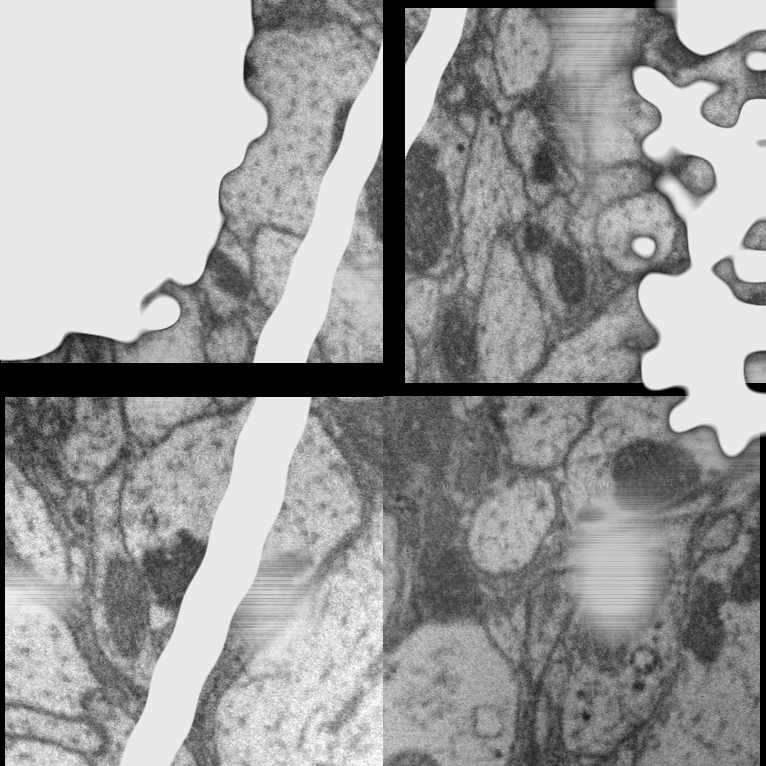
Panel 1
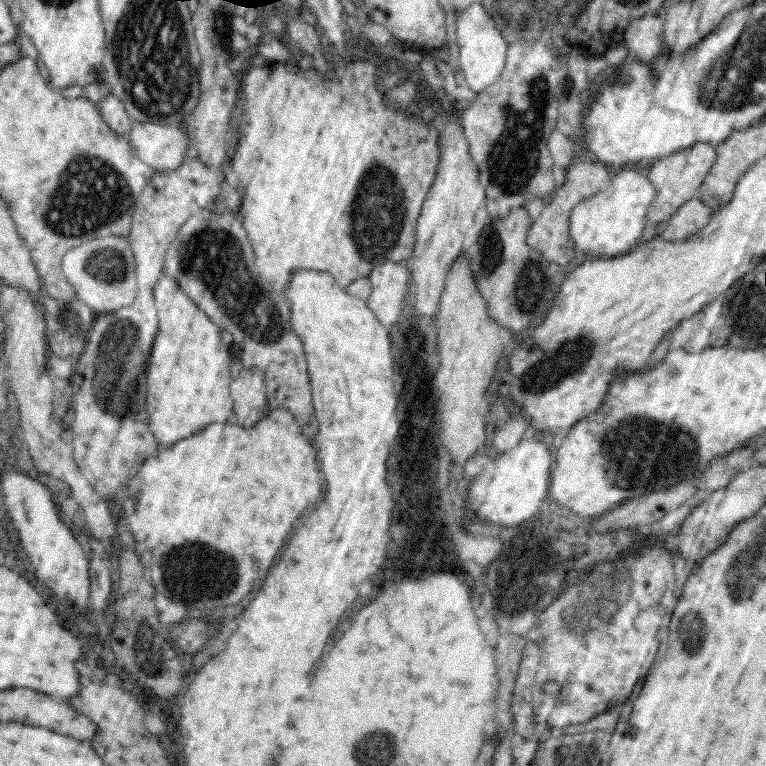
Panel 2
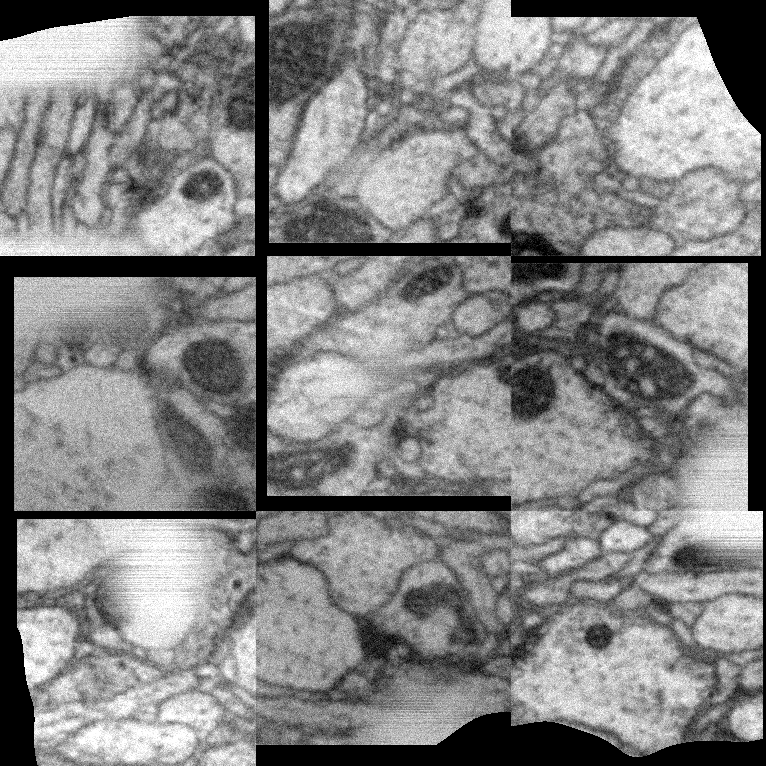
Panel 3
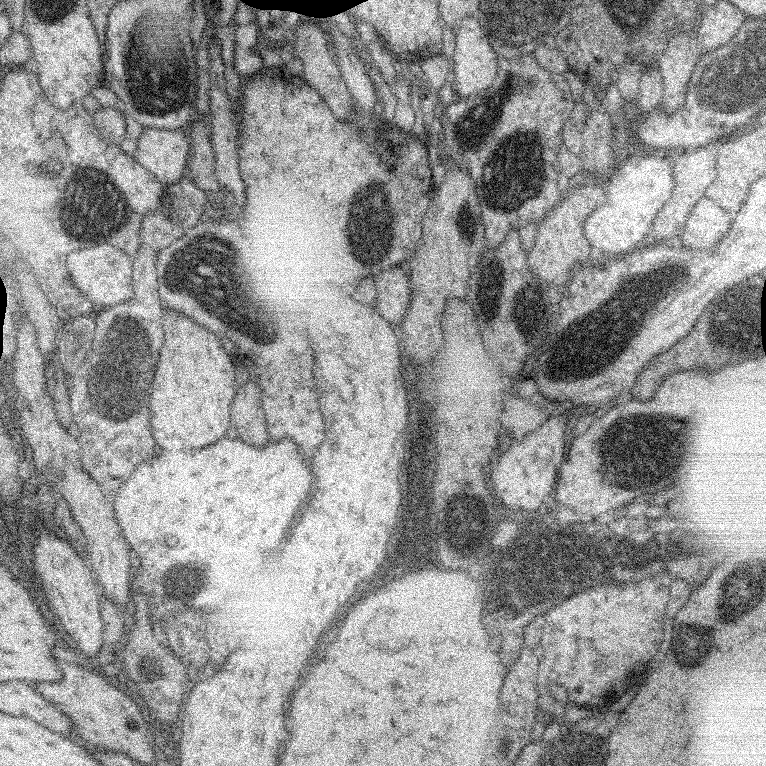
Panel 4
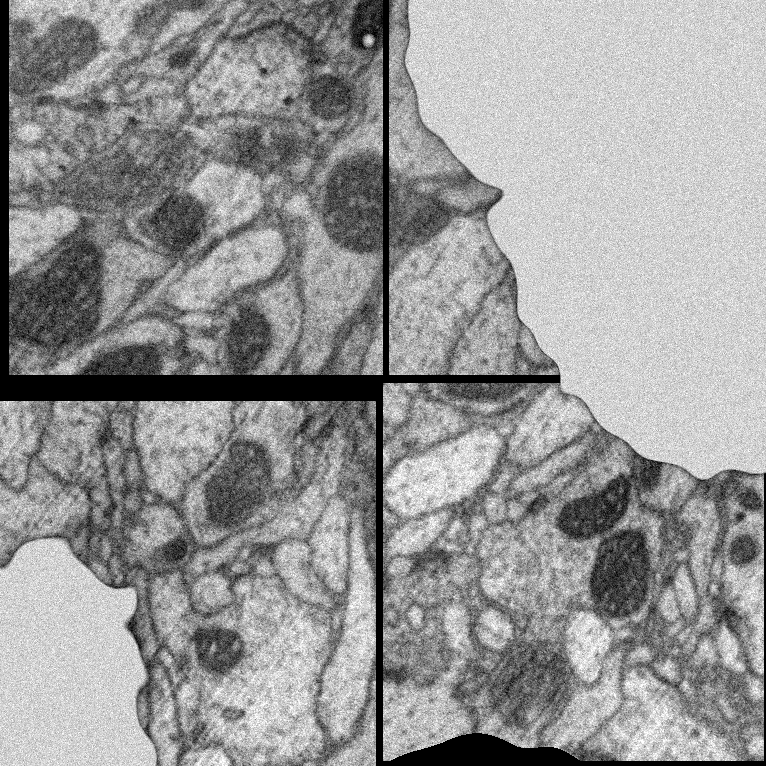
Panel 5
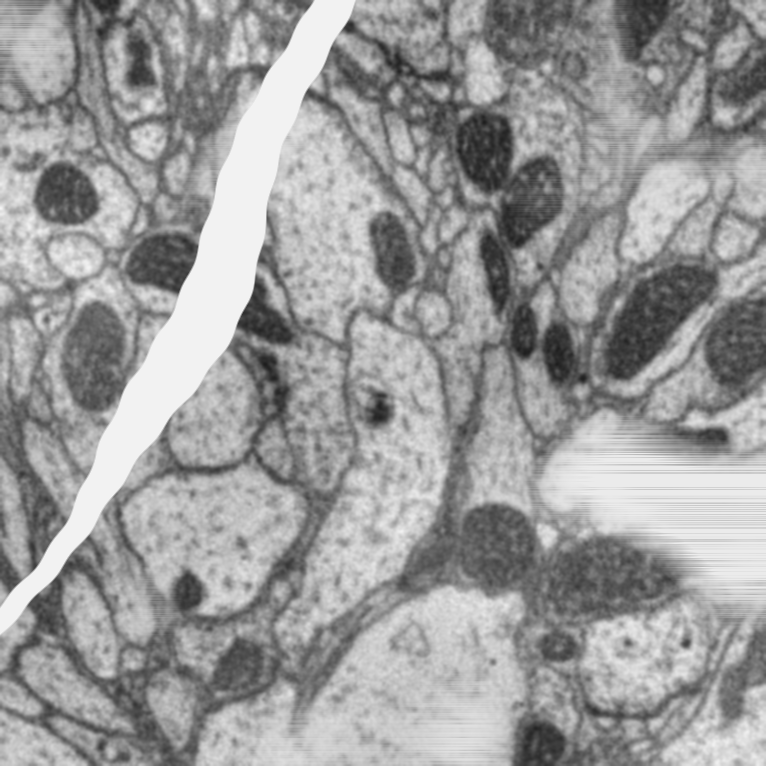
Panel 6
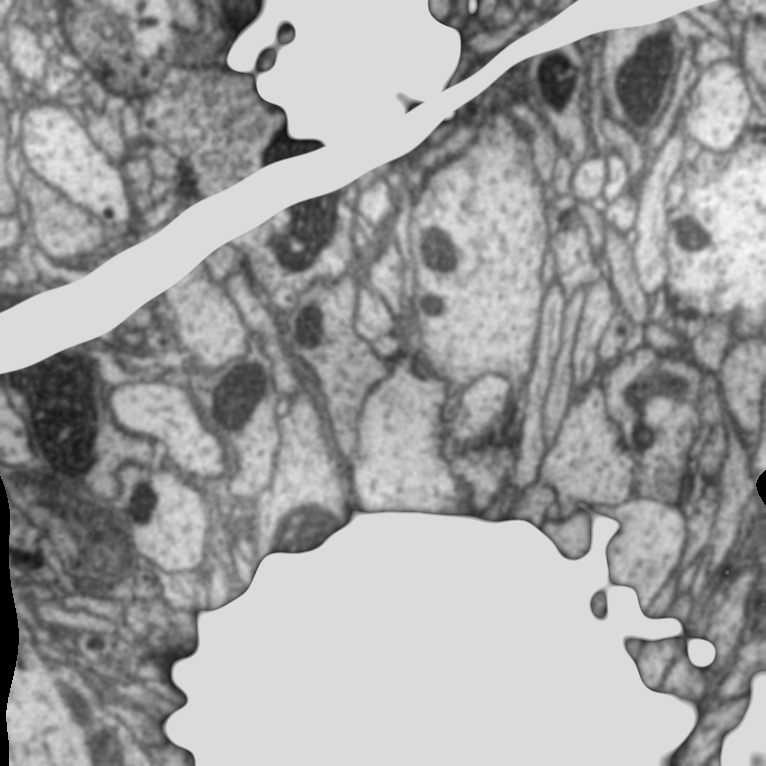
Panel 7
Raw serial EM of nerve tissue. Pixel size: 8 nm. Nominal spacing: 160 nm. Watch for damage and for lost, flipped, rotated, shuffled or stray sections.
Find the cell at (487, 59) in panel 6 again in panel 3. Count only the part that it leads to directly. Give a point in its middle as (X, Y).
(624, 251)

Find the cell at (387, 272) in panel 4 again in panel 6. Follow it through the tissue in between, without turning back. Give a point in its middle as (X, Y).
(434, 312)

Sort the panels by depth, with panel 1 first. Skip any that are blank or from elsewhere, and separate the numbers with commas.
1, 2, 4, 6, 5, 7, 3

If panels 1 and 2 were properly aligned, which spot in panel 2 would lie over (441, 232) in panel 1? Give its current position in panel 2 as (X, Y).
(404, 218)

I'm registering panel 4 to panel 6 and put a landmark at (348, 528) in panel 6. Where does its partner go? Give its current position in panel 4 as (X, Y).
(323, 515)

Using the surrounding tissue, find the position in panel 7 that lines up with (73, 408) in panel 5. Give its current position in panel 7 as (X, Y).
(481, 437)

